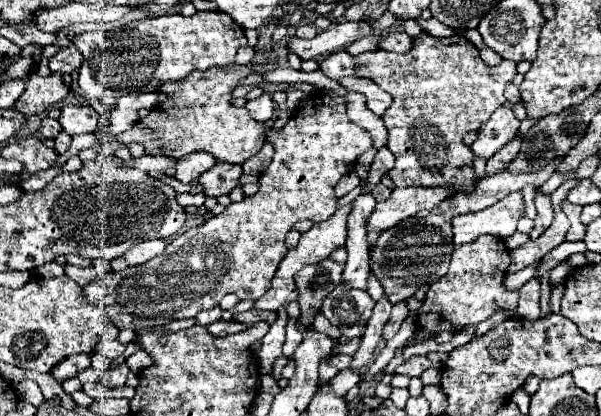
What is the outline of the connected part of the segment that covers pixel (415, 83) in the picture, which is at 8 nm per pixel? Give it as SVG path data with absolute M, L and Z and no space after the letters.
M422 30L412 38L412 48L406 54L394 52L364 52L354 58L356 76L368 76L382 90L392 96L392 106L384 116L388 128L388 150L396 156L396 166L392 170L392 182L398 188L404 186L454 186L458 192L466 192L476 184L476 174L472 168L472 150L464 146L462 136L470 130L478 130L490 114L504 104L504 88L512 82L516 74L516 64L502 60L498 66L486 66L480 58L478 48L462 34L452 34L448 38L438 38Z

